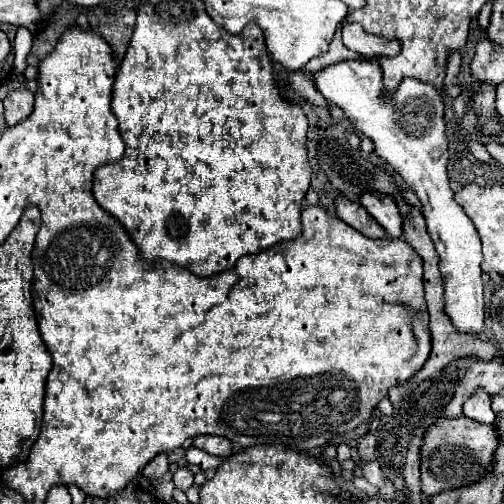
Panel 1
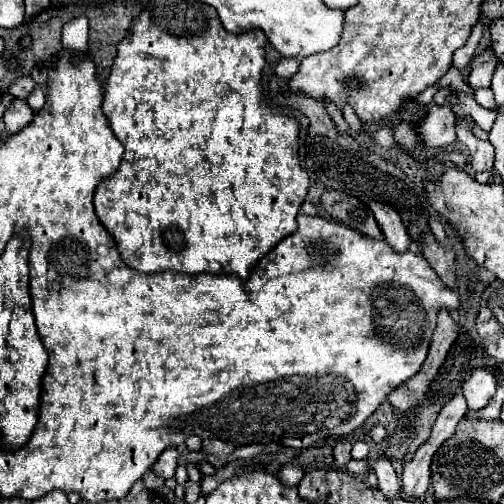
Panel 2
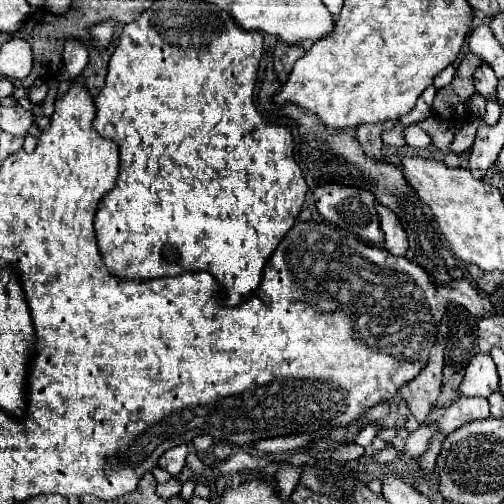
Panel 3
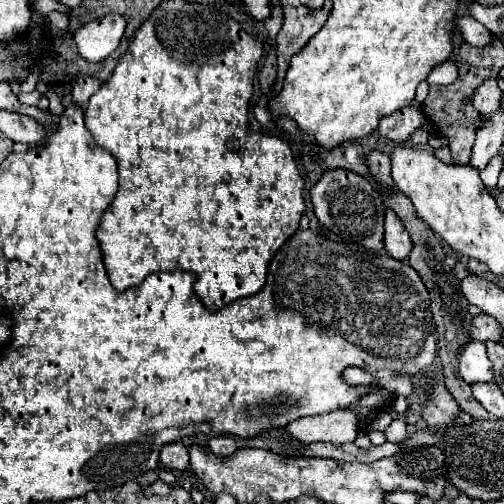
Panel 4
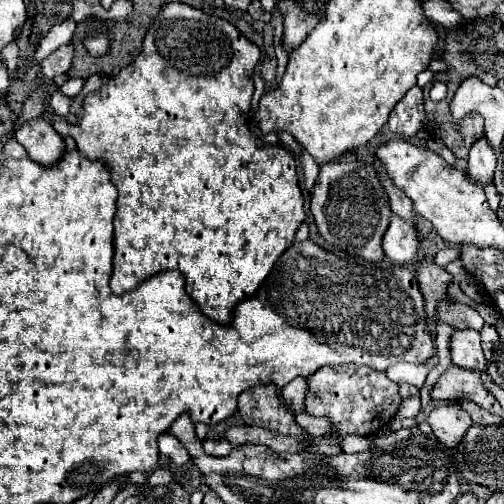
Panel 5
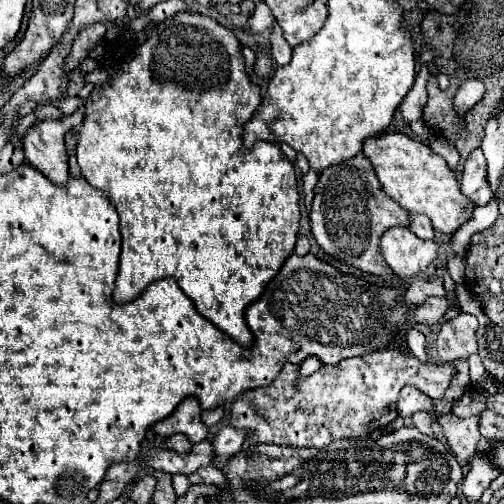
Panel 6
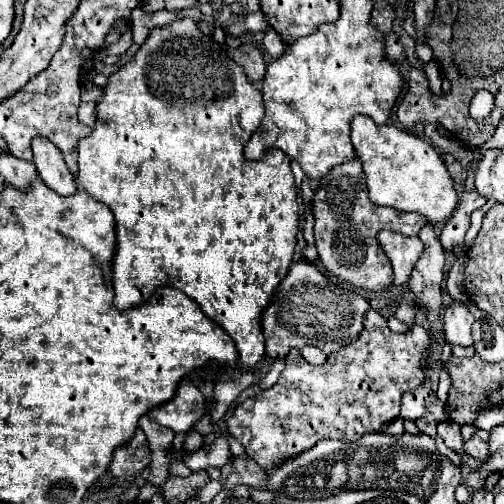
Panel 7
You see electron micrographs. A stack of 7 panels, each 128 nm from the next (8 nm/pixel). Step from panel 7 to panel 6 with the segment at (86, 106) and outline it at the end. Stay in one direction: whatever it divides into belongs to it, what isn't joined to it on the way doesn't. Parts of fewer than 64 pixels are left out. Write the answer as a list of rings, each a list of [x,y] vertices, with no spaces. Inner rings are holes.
[[[76,110],[72,116],[62,120],[40,120],[22,138],[28,164],[40,170],[54,184],[64,184],[68,180],[68,154],[64,146],[64,136],[72,126],[80,126],[82,114]]]

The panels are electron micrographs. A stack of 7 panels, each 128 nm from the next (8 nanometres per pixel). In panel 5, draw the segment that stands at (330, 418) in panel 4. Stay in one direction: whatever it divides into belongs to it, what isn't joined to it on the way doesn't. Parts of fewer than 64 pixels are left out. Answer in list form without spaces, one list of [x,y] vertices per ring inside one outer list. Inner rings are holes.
[[[304,410],[296,412],[296,422],[312,438],[324,438],[324,436],[330,436],[330,434],[338,432],[336,426],[332,424],[332,420],[328,420],[326,416],[310,416]],[[346,434],[336,440],[340,440],[338,444],[340,444],[342,452],[346,452],[346,454],[356,454],[356,452],[364,452],[364,450],[372,448],[372,438],[362,438],[356,434]]]

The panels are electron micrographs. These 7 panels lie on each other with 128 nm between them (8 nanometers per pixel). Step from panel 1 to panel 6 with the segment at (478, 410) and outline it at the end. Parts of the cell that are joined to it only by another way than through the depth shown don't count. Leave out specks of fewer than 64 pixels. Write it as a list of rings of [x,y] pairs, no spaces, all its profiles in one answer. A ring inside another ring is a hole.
[[[460,312],[454,320],[442,324],[442,330],[436,340],[440,364],[466,360],[470,354],[476,354],[478,352],[476,330],[478,330],[476,316],[466,312]],[[413,327],[409,328],[406,332],[406,338],[409,339],[410,350],[414,351],[414,356],[425,363],[427,360],[427,355],[425,354],[425,336]]]

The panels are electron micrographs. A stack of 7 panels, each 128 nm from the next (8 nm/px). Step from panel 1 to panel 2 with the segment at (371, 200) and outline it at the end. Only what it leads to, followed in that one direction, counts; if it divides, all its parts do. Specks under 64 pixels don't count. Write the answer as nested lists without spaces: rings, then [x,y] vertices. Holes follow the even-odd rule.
[[[376,200],[368,202],[368,206],[370,206],[370,210],[374,212],[374,218],[376,218],[380,230],[384,232],[386,242],[388,242],[394,250],[404,252],[404,250],[408,248],[408,244],[410,244],[410,236],[408,236],[404,224],[402,224],[398,212],[396,212],[392,206],[388,206],[388,204],[384,204],[384,202],[376,202]]]

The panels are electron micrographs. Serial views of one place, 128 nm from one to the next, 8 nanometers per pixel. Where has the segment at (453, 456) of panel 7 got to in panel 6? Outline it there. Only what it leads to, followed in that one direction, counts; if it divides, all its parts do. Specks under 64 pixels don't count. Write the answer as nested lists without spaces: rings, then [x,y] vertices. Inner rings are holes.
[[[424,411],[416,412],[413,415],[412,420],[413,420],[413,427],[415,429],[419,430],[423,434],[425,433],[430,436],[433,435],[433,431],[431,428],[432,421],[426,412]]]

